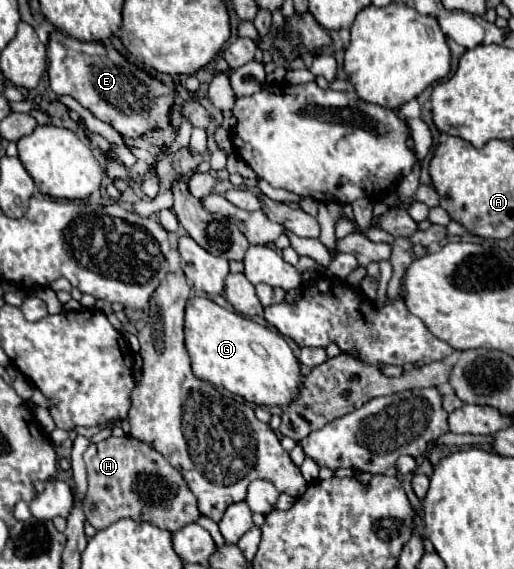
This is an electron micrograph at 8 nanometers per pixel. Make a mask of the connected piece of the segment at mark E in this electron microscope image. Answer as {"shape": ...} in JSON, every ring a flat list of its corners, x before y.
{"shape":[[54,30,48,44,48,76,52,90,76,98,98,120,114,126,124,138,140,136,152,128,170,124,174,92,130,64,120,52,102,42,82,42]]}

